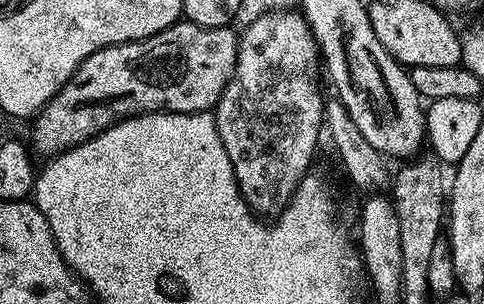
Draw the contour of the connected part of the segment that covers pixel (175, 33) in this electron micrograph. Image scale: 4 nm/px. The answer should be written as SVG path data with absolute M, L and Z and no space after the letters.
M181 20L140 42L104 46L86 60L82 60L72 79L36 115L31 123L31 149L37 155L55 156L75 146L81 146L86 140L113 126L115 122L123 122L125 118L137 118L139 114L197 114L203 110L211 111L222 96L226 84L236 74L237 41L238 34L232 26L206 28Z

